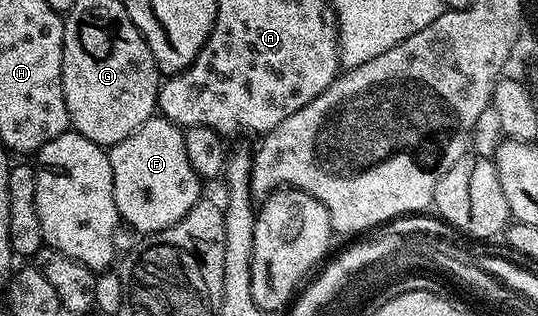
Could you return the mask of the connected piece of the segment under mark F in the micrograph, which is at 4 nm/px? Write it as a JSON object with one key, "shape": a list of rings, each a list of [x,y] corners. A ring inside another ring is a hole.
{"shape":[[[155,114],[124,142],[109,145],[116,210],[121,223],[131,224],[138,234],[159,232],[180,222],[203,195],[203,181],[188,162],[185,138],[179,125]]]}

